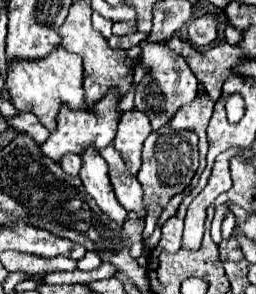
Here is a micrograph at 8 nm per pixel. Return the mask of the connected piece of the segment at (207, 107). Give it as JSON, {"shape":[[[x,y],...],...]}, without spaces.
{"shape":[[[200,84],[198,92],[202,92],[202,98],[196,98],[194,102],[186,104],[184,108],[180,108],[176,112],[176,116],[172,118],[170,126],[172,128],[182,128],[182,130],[194,130],[198,134],[199,142],[199,168],[196,171],[196,177],[193,178],[192,184],[195,186],[198,184],[200,175],[206,167],[206,156],[208,153],[209,145],[206,135],[206,126],[208,126],[208,120],[212,116],[212,108],[214,108],[214,102],[210,100],[206,88]]]}

